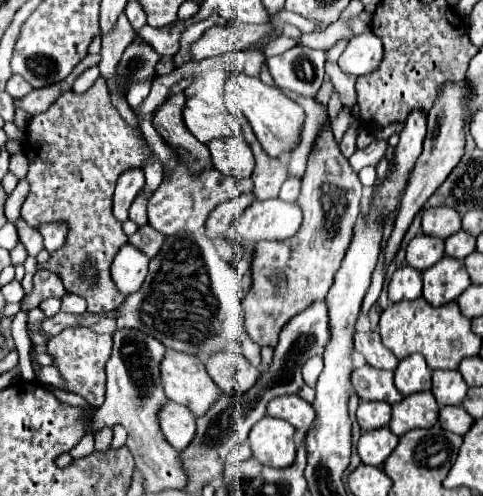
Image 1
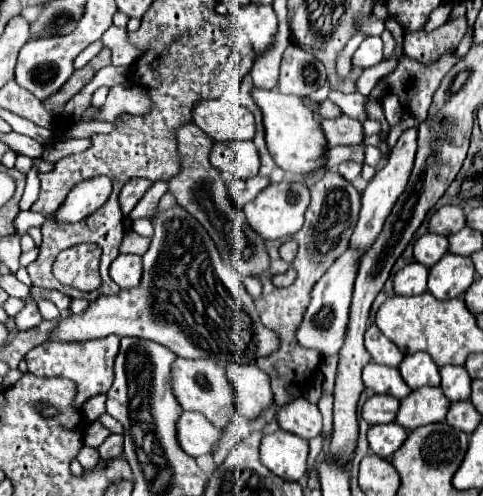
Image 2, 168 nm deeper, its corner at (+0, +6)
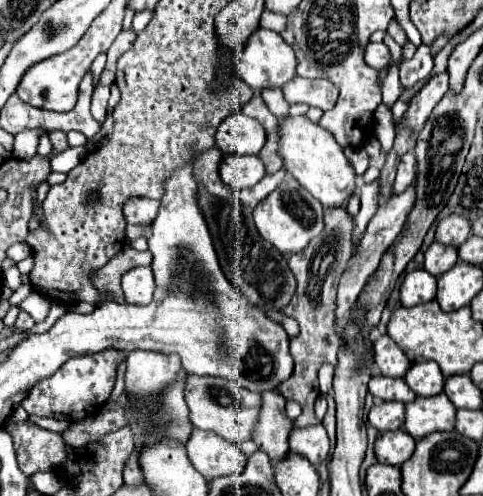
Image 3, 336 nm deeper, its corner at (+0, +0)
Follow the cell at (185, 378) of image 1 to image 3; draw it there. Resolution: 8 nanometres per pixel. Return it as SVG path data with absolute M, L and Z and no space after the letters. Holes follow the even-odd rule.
M188 376L186 404L190 408L190 420L196 428L210 430L230 442L244 444L244 442L252 440L252 432L258 422L258 414L260 414L260 406L262 406L262 396L254 394L226 378Z

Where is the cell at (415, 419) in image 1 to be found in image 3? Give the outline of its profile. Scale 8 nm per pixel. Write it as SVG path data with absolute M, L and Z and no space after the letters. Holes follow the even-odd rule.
M446 394L422 398L406 404L406 424L404 428L416 438L424 438L432 432L454 430L456 406L446 398Z

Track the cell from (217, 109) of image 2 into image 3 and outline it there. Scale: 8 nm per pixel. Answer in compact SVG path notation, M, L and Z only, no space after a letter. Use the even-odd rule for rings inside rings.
M242 112L224 118L216 132L216 146L222 150L222 154L258 154L264 142L264 126Z

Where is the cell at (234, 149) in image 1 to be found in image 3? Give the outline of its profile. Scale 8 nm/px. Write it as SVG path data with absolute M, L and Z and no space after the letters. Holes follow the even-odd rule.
M226 156L220 166L220 178L236 192L254 186L264 174L264 164L258 156Z

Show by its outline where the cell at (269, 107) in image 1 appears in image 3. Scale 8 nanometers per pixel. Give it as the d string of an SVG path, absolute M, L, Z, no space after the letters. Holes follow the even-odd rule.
M288 116L280 122L280 156L286 172L320 200L326 210L346 206L356 192L356 172L346 160L340 144L328 130L310 122L306 116Z

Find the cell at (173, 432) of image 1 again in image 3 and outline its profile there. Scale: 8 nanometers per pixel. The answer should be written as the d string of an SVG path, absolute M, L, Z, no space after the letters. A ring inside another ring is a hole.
M194 428L186 450L194 468L210 480L218 476L242 474L246 468L246 456L238 444L226 442L226 438L218 438L206 430Z

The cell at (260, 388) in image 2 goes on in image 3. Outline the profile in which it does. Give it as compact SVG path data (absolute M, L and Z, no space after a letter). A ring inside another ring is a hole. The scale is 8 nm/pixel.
M264 392L262 398L264 398L264 404L262 404L260 420L254 428L254 442L270 456L272 462L276 462L290 452L288 436L294 424L286 416L286 410L284 410L286 400L282 398L282 394Z

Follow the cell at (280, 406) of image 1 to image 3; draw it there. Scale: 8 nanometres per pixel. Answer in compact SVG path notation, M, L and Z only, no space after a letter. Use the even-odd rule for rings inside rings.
M322 424L308 426L302 430L294 428L290 434L290 452L302 454L314 466L322 464L328 458L328 450L330 450L330 442Z

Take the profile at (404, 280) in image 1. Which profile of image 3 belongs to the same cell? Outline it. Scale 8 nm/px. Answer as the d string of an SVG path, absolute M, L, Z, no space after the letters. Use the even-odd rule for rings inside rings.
M414 270L406 274L400 288L400 298L404 306L430 302L434 300L434 296L436 296L436 276L428 274L426 270Z

